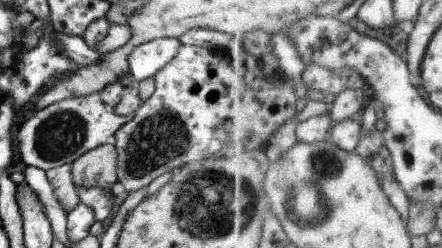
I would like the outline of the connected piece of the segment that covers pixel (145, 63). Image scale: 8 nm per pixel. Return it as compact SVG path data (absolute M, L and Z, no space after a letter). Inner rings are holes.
M176 37L152 39L133 48L128 55L128 74L133 80L152 78L160 68L172 60L181 42Z

